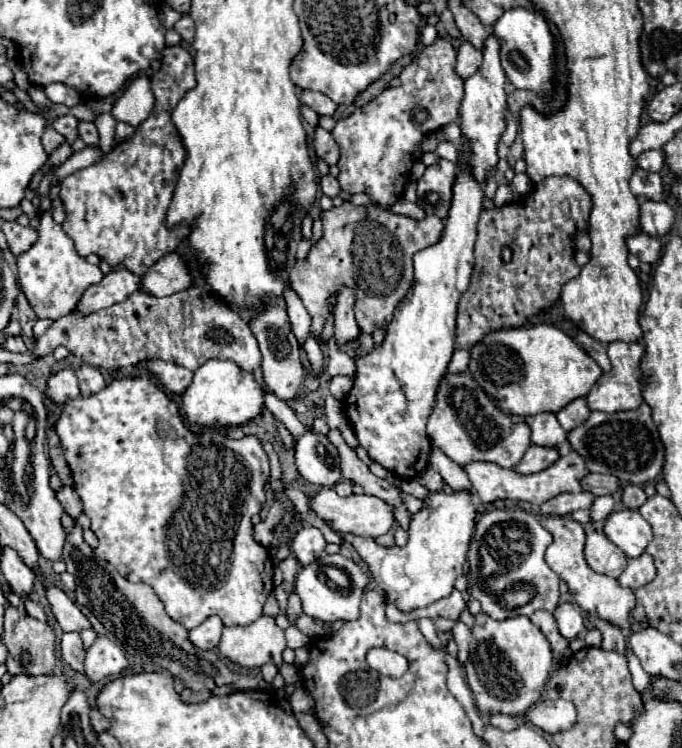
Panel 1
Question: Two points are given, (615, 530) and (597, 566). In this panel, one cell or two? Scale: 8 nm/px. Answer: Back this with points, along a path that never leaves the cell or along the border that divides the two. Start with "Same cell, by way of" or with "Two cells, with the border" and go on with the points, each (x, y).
Two cells, with the border (599, 529), (606, 535), (606, 538), (608, 538), (608, 540), (610, 540), (612, 544), (615, 544), (620, 550), (622, 550), (622, 552), (629, 559)

